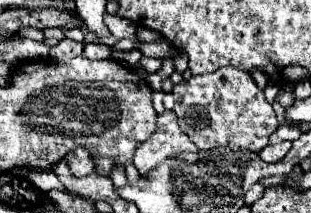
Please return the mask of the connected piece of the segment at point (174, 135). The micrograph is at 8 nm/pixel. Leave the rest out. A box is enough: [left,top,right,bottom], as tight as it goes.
[134,111,198,177]

